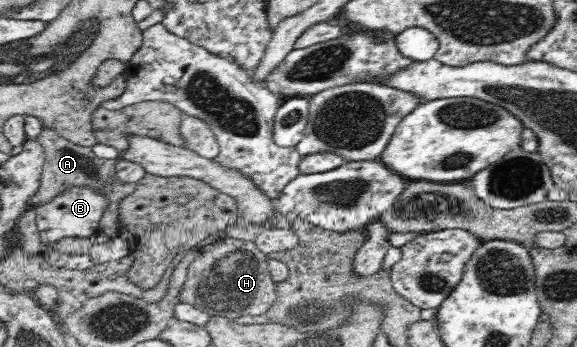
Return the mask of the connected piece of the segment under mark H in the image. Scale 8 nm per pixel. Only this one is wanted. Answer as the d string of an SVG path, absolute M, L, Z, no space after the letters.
M225 237L198 251L180 290L180 302L184 301L196 308L234 320L246 314L262 315L278 298L276 283L268 268L270 258L254 242Z

